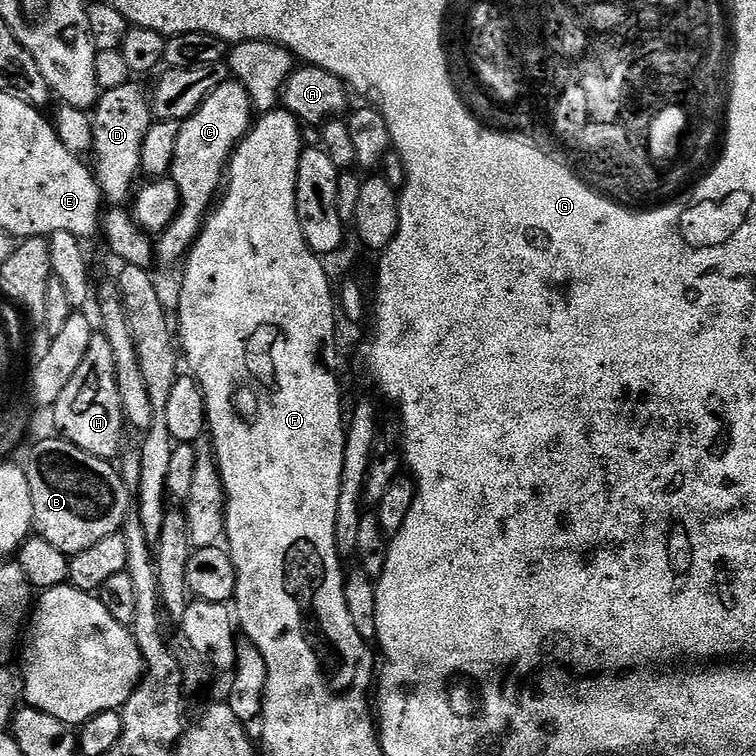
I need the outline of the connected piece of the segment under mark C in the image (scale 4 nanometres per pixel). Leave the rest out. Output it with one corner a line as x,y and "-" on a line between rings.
231,78
212,91
190,118
181,121
169,172
170,178
178,186
180,212
167,230
157,237
154,254
158,262
160,260
170,266
176,262
178,264
187,255
221,189
228,161
253,123
252,100
245,88

